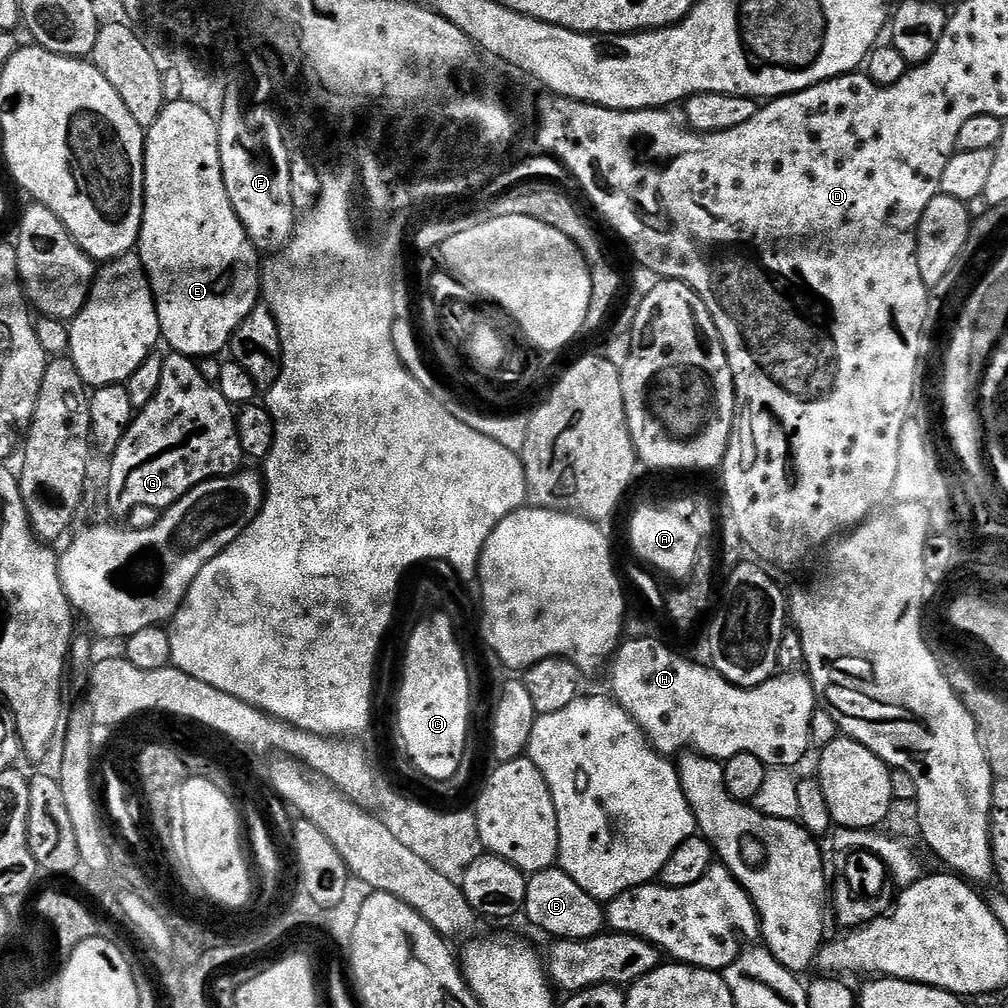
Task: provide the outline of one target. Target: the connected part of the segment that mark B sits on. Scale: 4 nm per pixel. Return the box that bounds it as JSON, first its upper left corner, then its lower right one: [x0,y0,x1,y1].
[523,866,605,940]

